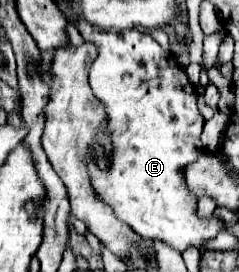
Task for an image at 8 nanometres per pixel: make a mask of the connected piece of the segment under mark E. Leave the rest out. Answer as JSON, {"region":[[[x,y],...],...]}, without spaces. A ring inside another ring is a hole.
{"region":[[[73,16],[69,18],[69,22],[79,30],[83,40],[97,44],[99,54],[91,64],[89,82],[93,94],[105,104],[109,116],[109,134],[115,144],[113,162],[109,164],[107,170],[99,170],[95,164],[89,166],[93,188],[113,208],[115,216],[127,222],[141,238],[159,240],[177,252],[183,252],[191,246],[197,248],[199,252],[205,252],[205,244],[211,242],[223,230],[223,222],[215,214],[209,218],[201,218],[197,214],[197,196],[191,194],[183,176],[185,168],[197,162],[199,156],[205,152],[199,140],[205,120],[199,114],[195,86],[187,80],[185,70],[175,62],[175,56],[171,58],[171,54],[165,52],[147,32],[141,30],[105,32],[103,28],[89,24],[81,16]]]}

